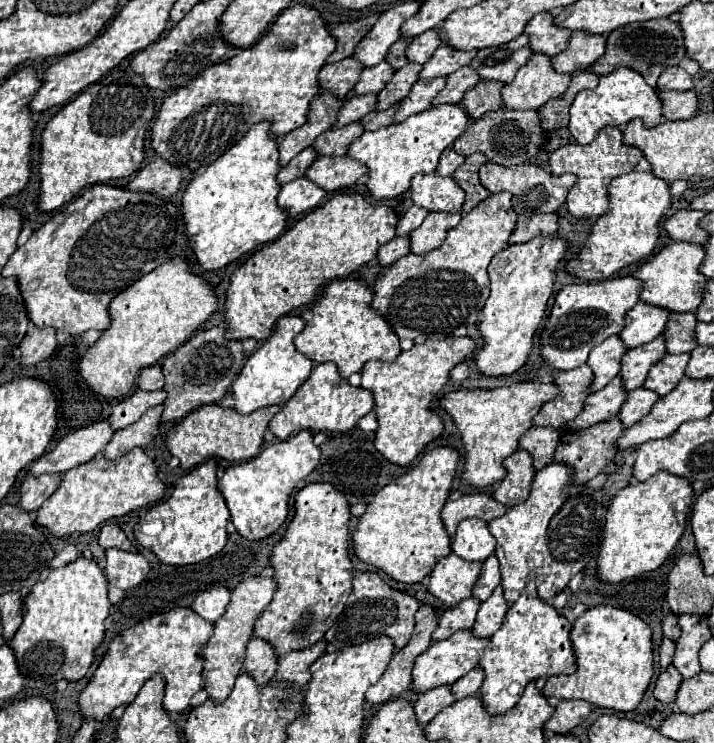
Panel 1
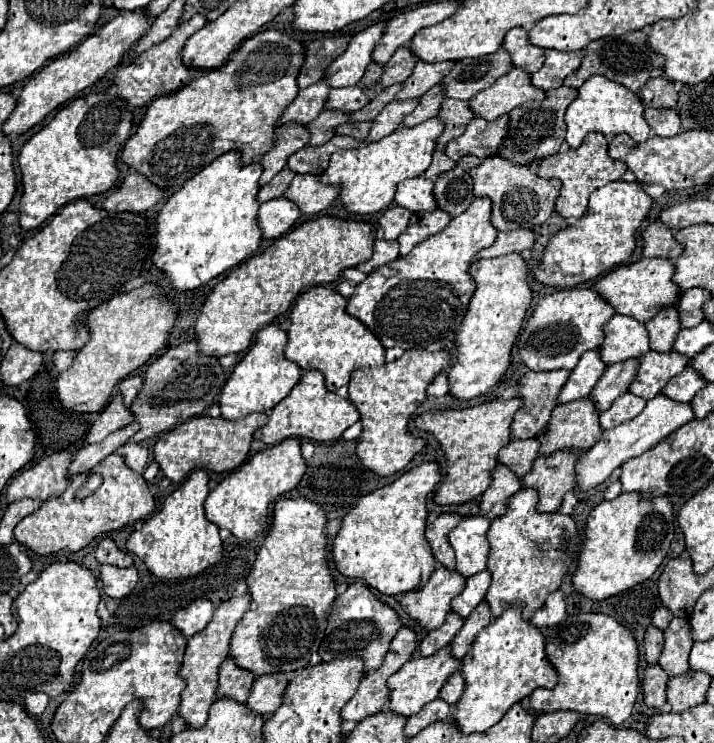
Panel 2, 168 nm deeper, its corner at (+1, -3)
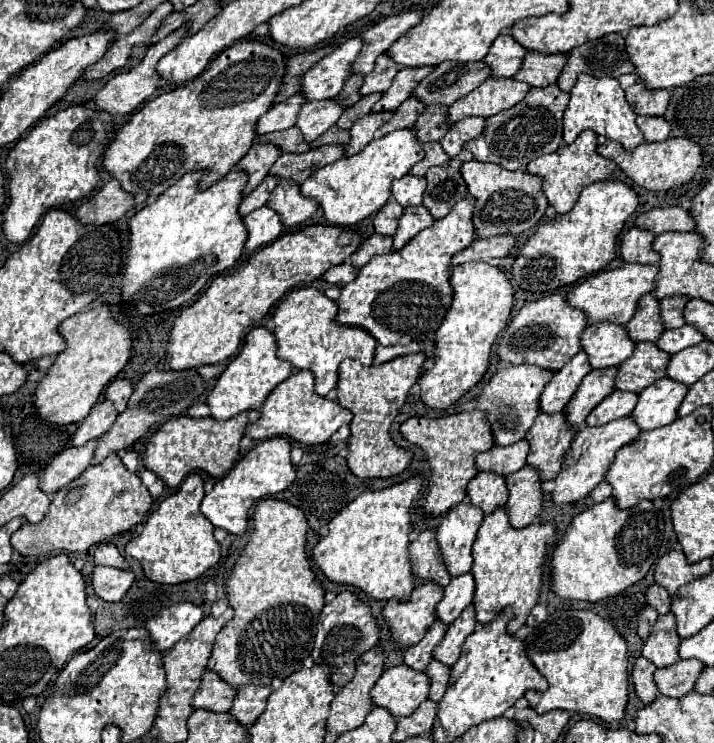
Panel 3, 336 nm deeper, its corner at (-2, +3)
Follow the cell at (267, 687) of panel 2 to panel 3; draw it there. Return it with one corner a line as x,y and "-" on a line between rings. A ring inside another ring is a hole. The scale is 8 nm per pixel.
245,686
237,690
229,714
243,726
251,726
259,714
265,710
267,698
271,694
269,686

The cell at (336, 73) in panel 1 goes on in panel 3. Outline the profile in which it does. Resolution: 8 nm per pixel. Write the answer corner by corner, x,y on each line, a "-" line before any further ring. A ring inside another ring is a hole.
295,94
291,98
287,98
285,102
269,108
269,112
265,112
265,116
261,116
261,120
257,120
257,134
271,134
271,132
279,132
279,130
287,130
295,124
297,112
303,106
305,98
301,94

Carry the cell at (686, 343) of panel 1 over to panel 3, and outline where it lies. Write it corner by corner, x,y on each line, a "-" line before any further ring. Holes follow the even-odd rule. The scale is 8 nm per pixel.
653,294
641,296
641,304
637,304
637,316
629,320
625,330
629,332
629,338
633,342
643,342
643,340
657,342
657,338
665,328
661,324
659,302
653,298

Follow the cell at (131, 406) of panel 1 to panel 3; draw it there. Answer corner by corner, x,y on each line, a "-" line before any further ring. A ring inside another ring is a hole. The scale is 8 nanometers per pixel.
103,400
99,404
95,404
93,410
89,412
89,416
81,422
77,432
73,434
71,446
83,446
93,438
103,436
111,428
115,418
117,418
117,410
113,408
113,404
109,400

